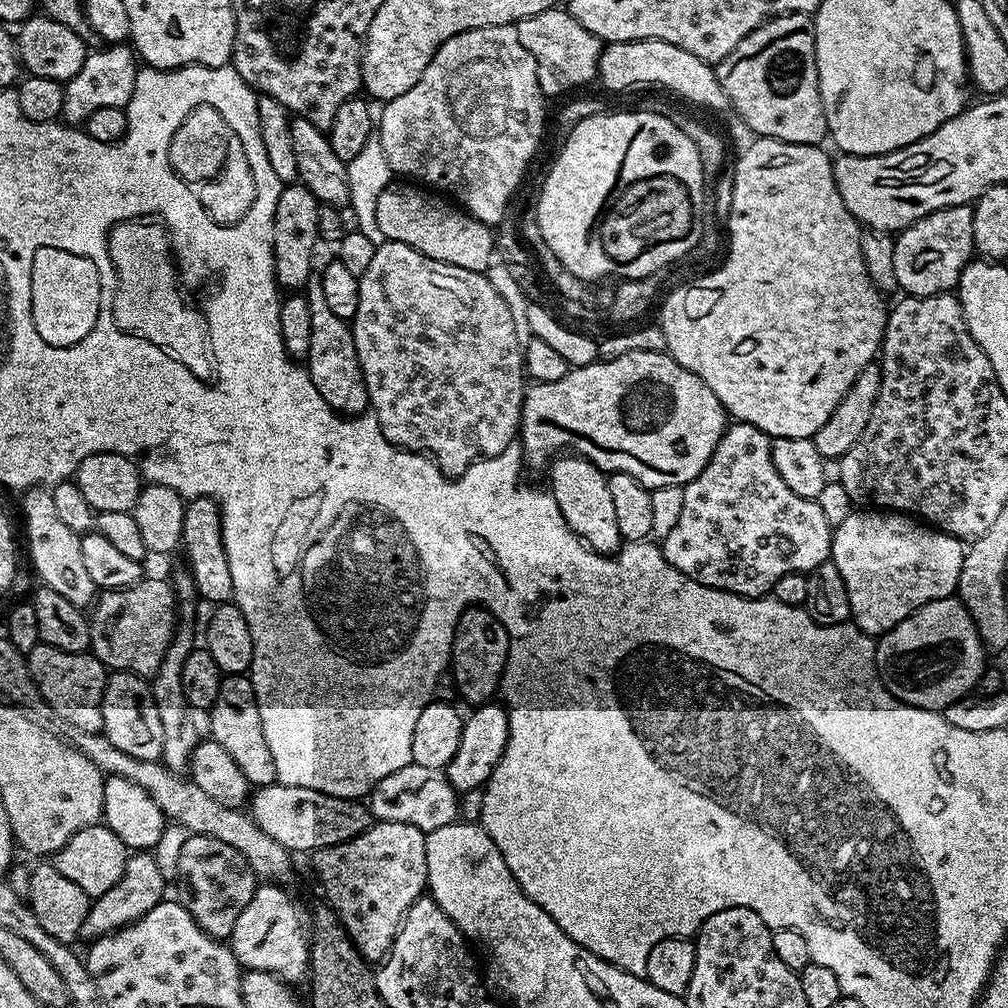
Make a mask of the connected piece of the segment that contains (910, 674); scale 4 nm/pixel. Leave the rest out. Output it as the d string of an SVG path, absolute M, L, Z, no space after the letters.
M955 595L922 606L917 612L898 622L898 626L885 632L875 641L875 645L879 683L896 699L904 704L912 704L915 708L943 710L946 705L961 700L979 685L980 675L986 667L984 644L980 641L966 606Z

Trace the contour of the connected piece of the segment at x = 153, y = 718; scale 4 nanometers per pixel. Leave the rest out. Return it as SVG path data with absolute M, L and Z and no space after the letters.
M113 671L104 683L102 698L103 734L123 750L125 754L139 760L160 760L164 754L164 731L162 718L158 714L156 699L152 693L151 683L143 676L132 672Z

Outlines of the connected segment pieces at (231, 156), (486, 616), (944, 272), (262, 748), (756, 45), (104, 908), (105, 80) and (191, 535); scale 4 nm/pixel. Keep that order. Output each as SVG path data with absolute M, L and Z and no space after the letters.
M204 104L188 115L170 142L170 159L175 160L178 174L188 183L198 202L212 214L214 222L225 226L236 224L254 202L254 178L250 162L246 162L244 141L230 130L218 110Z
M473 606L464 609L460 621L456 623L456 632L452 635L452 654L450 657L450 675L455 683L459 699L465 700L468 706L479 706L489 703L492 695L497 695L500 681L504 679L504 667L508 661L508 632L486 608Z
M966 204L934 210L899 233L895 242L894 274L901 293L933 296L952 292L959 285L962 270L974 256L974 214Z
M225 675L221 679L218 686L218 698L214 702L212 709L210 709L210 716L212 716L211 739L216 740L218 746L224 747L230 753L230 758L234 758L234 763L242 769L242 774L248 779L249 785L256 788L265 788L267 784L277 783L274 757L270 754L270 746L266 746L266 734L262 730L262 714L258 710L256 691L247 675Z
M791 12L766 21L746 34L715 69L731 111L736 111L741 122L756 132L752 134L791 144L825 143L828 123L818 82L816 26L809 13Z
M140 850L129 855L126 866L122 870L122 878L118 878L118 882L114 886L110 886L110 890L106 890L106 894L95 897L89 903L86 922L82 922L81 937L85 941L91 942L99 936L117 932L127 924L132 924L138 918L150 914L150 910L154 910L154 906L158 906L165 900L164 887L166 887L166 881L151 851Z
M127 43L100 46L89 51L86 62L82 62L82 70L64 84L63 119L69 125L80 126L94 114L94 110L103 110L106 106L127 109L136 89L137 71L138 57Z
M199 496L185 503L182 522L183 552L188 559L187 571L194 578L197 597L201 601L209 600L212 606L229 603L234 594L234 581L230 579L230 562L226 562L220 505L208 496Z

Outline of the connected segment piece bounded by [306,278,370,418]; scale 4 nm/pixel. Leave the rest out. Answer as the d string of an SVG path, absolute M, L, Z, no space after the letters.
M319 279L308 281L306 295L310 302L310 350L306 367L314 386L318 386L318 394L322 394L324 401L345 418L367 413L370 408L368 391L349 321L337 318L330 306L326 306Z

